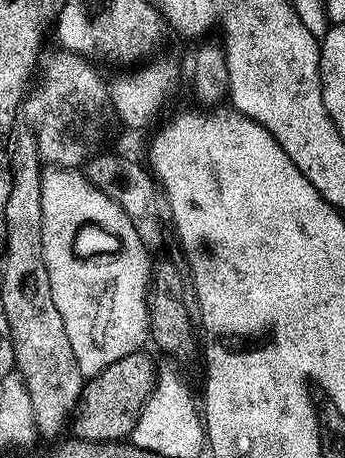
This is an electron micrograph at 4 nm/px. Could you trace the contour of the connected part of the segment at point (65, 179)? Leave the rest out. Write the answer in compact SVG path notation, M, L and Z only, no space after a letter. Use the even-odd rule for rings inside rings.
M44 165L43 175L41 176L41 248L45 252L45 272L49 272L49 288L53 288L53 300L57 303L57 312L61 312L61 320L65 324L65 333L69 336L69 345L73 347L73 356L75 363L84 379L92 378L95 374L100 374L105 368L109 368L109 364L117 364L117 360L125 360L125 356L130 354L138 354L144 349L143 345L148 345L149 331L151 322L147 318L147 296L151 284L151 272L153 269L153 258L150 258L149 248L141 240L141 236L137 236L137 228L133 228L133 220L129 220L129 216L125 216L125 212L117 203L101 193L90 181L88 181L86 173L82 169L72 168L70 166L52 166ZM86 226L100 226L107 234L112 234L123 247L116 254L95 254L92 258L82 258L81 255L75 254L75 237L82 232Z

